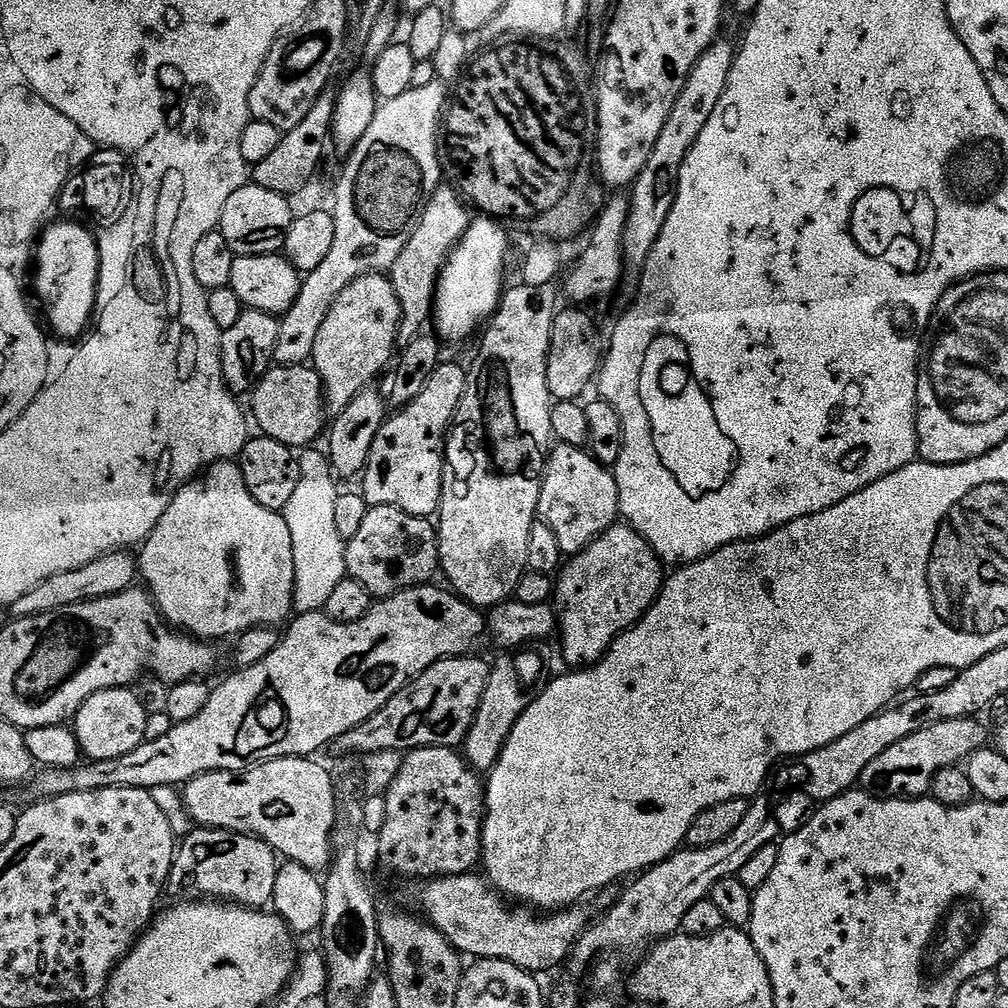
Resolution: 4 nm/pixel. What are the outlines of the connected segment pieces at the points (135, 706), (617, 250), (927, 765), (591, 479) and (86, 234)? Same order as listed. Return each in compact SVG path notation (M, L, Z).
M131 687L111 688L94 694L76 711L74 731L81 753L88 760L105 760L106 758L122 758L122 754L130 754L145 741L148 712L138 702L135 691Z
M612 200L608 205L603 205L602 211L597 215L591 225L590 233L592 237L588 240L588 245L580 252L580 257L572 264L572 269L568 272L568 277L562 284L562 292L568 296L573 305L588 306L591 300L600 300L603 296L608 296L620 284L620 279L626 273L624 262L624 231L628 221L629 201Z
M976 718L938 722L902 738L902 742L890 746L879 758L874 758L866 770L862 770L859 787L880 800L914 800L929 795L934 774L943 768L963 765L969 756L985 747L990 740L990 732L980 725Z
M557 443L549 451L548 463L544 465L544 480L540 483L536 511L542 523L550 526L557 536L561 553L568 558L574 557L617 523L620 499L616 477L591 451Z
M62 220L41 233L36 248L36 290L46 306L49 329L59 339L79 339L89 327L96 306L100 252L95 235L81 223Z

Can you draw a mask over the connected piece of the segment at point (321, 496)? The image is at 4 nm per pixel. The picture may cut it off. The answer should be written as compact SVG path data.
M309 451L306 456L306 491L299 497L295 505L296 517L288 520L290 526L290 542L294 542L294 598L293 609L299 614L310 614L311 612L323 612L326 602L330 599L332 592L337 588L338 582L346 578L344 567L344 549L346 541L334 523L334 502L338 495L338 477L332 471L332 463L328 461L323 451Z

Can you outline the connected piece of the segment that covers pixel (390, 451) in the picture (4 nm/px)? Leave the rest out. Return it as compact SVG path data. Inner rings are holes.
M441 362L430 382L426 382L426 390L385 419L374 446L370 446L370 458L362 473L362 495L369 505L394 506L411 516L425 518L439 509L446 479L446 441L467 385L465 365Z

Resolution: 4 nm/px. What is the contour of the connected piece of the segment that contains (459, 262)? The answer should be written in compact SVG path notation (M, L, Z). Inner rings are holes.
M491 218L479 219L473 219L469 223L466 234L456 243L455 250L448 255L448 261L440 272L440 280L436 283L436 303L432 310L432 320L434 325L436 324L435 335L444 342L470 335L476 327L479 329L485 321L495 316L496 307L500 305L500 298L506 291L504 263L508 260L508 236L504 233L505 225Z

